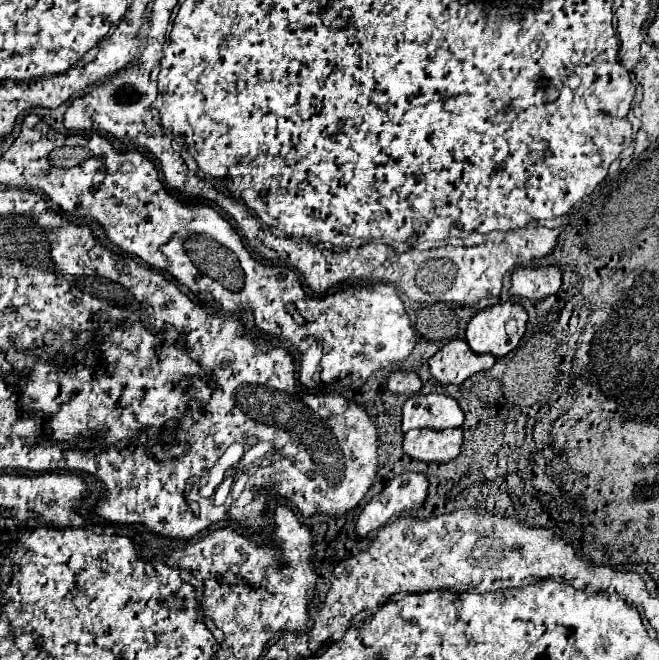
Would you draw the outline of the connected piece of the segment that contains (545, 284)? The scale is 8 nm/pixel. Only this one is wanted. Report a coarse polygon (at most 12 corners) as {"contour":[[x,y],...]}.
{"contour":[[558,267],[516,269],[514,297],[530,301],[558,293]]}

